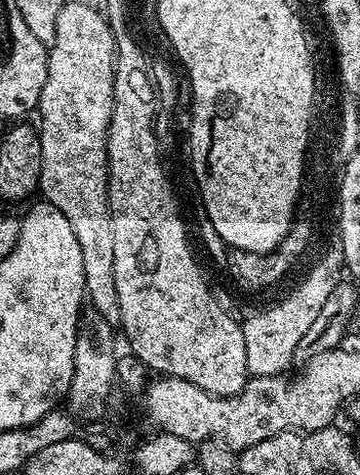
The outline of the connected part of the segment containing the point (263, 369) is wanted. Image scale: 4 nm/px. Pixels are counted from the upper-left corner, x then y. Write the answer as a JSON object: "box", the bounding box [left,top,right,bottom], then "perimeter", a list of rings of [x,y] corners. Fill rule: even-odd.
{"box":[243,249,343,376],"perimeter":[[[329,249],[325,255],[305,275],[305,280],[290,295],[282,297],[278,303],[257,311],[243,319],[243,346],[247,348],[247,369],[250,376],[283,375],[294,366],[295,347],[306,336],[307,329],[315,322],[326,304],[327,297],[343,279],[343,260],[340,250]]]}

